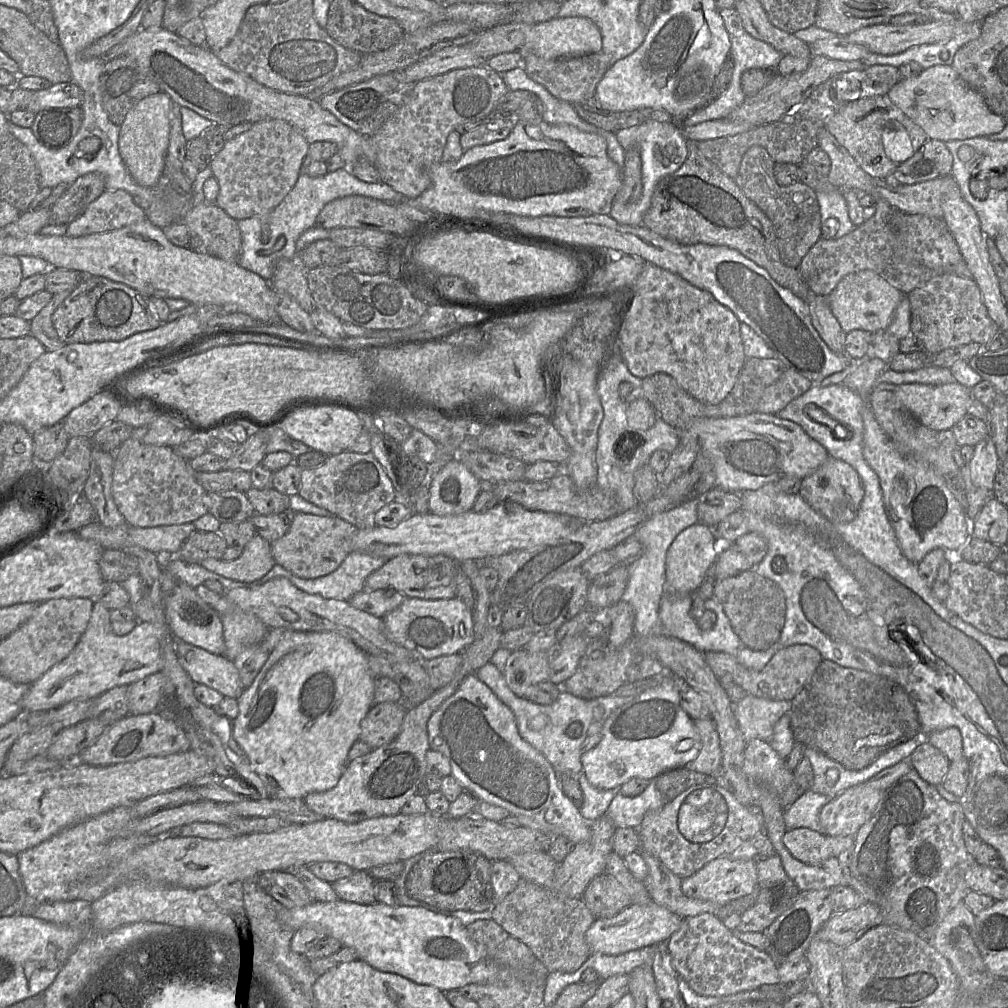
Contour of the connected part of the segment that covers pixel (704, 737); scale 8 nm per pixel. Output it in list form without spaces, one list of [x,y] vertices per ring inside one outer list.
[[[695,719],[694,726],[699,734],[700,748],[694,760],[686,768],[706,775],[718,775],[722,765],[722,752],[713,719]]]

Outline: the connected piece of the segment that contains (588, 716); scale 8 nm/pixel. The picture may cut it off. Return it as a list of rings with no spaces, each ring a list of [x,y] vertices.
[[[504,648],[497,649],[491,660],[475,673],[513,711],[519,735],[550,762],[558,775],[573,776],[578,782],[583,794],[583,803],[579,807],[580,814],[588,822],[593,822],[605,814],[617,790],[602,790],[592,786],[582,772],[581,756],[600,742],[603,725],[610,714],[642,694],[642,691],[625,698],[610,694],[594,699],[582,699],[561,690],[552,704],[536,704],[526,697],[515,695],[506,683],[502,671],[511,653]]]

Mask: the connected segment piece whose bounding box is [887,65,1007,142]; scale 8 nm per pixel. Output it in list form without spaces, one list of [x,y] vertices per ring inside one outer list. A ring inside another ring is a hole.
[[[935,65],[922,70],[918,76],[899,80],[889,90],[887,96],[895,106],[924,130],[929,139],[942,142],[988,137],[1003,131],[1007,123],[990,110],[984,98],[969,87],[951,65]]]

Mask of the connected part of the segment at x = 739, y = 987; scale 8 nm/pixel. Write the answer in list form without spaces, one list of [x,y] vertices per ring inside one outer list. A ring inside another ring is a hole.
[[[715,914],[683,918],[679,929],[666,941],[666,948],[677,975],[699,995],[724,996],[764,984],[780,984],[778,965],[769,954],[740,941]]]

